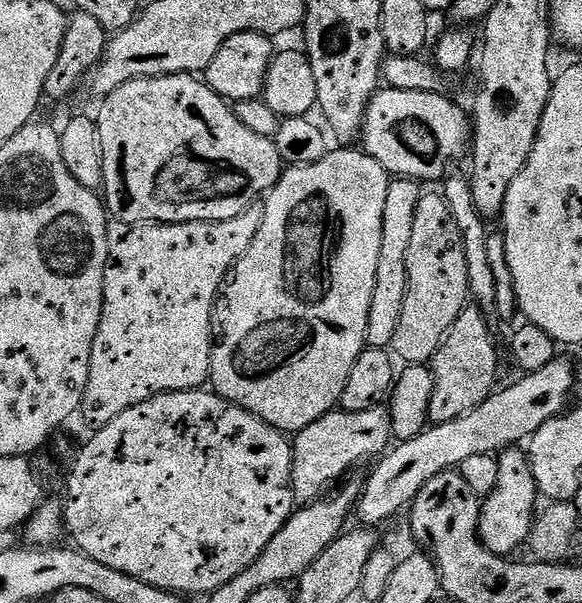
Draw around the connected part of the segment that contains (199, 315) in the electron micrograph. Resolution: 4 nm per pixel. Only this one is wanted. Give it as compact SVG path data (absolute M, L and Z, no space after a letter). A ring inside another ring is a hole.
M262 205L245 208L241 216L220 222L169 222L127 226L112 221L107 227L107 267L103 281L103 311L93 352L89 360L89 384L81 418L91 428L108 426L121 412L158 394L197 390L208 385L211 376L211 343L215 299L227 281L232 266L253 244L263 219Z

